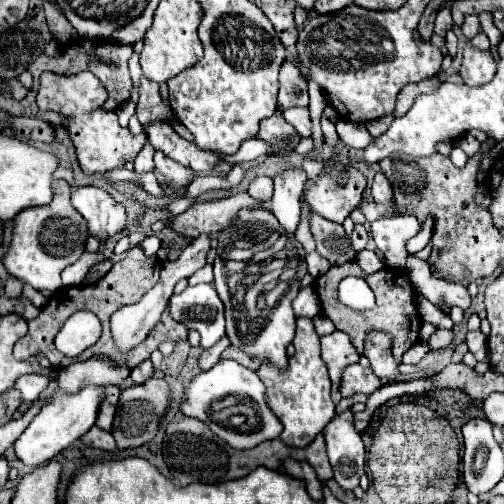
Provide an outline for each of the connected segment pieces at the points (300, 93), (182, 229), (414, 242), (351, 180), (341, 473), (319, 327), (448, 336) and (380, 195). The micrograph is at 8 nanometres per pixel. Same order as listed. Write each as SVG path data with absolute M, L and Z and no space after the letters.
M285 58L281 72L279 72L279 108L291 108L291 106L307 106L309 94L307 94L307 80L301 76L299 68L291 58Z
M247 192L233 194L223 200L213 202L195 202L183 214L175 216L169 228L185 238L195 238L201 234L217 234L231 222L231 216L237 216L241 208L265 208L261 202L253 200Z
M429 216L420 232L416 236L408 240L408 243L406 244L406 249L408 250L409 254L421 251L428 244L432 236L432 228L433 218Z
M329 160L325 162L325 170L321 172L319 178L305 182L305 200L313 212L319 212L319 216L333 222L343 222L359 206L365 186L367 180L357 168L353 168L351 164L347 166L339 160Z
M351 408L335 414L323 428L327 456L333 466L333 478L345 490L359 486L359 478L365 472L365 446L359 432L353 426Z
M321 314L313 318L313 324L315 324L315 332L317 332L319 336L331 334L331 332L335 330L335 324L331 324L331 320L329 320L327 316L321 316Z
M437 328L437 332L429 338L429 346L431 346L431 350L447 348L451 342L453 342L453 332L451 332L451 330L443 330L443 328Z
M377 172L375 174L375 180L373 180L373 198L377 202L387 202L387 200L393 200L393 188L391 188L391 182L385 178L383 172Z

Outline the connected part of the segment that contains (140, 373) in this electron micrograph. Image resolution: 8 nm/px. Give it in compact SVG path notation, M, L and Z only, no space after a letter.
M143 360L139 366L133 368L131 378L133 378L135 384L143 384L143 382L151 376L151 372L153 372L153 364L151 364L151 360Z

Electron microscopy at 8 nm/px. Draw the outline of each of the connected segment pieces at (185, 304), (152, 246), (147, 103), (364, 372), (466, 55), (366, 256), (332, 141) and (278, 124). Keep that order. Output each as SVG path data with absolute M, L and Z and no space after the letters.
M197 284L185 288L181 294L173 294L169 300L169 314L175 322L185 324L201 334L201 348L211 348L223 334L225 334L225 316L223 316L223 302L219 300L213 284Z
M151 235L146 237L145 240L142 241L140 243L140 246L145 255L147 257L151 257L157 255L157 252L161 247L161 242L155 235Z
M141 76L139 84L139 104L137 104L137 120L141 126L147 126L151 122L169 122L177 120L173 108L161 98L159 84Z
M351 364L341 372L339 380L339 394L341 398L349 398L353 394L373 394L381 388L379 378L371 372L371 368L365 368L361 364Z
M467 44L463 52L463 64L461 64L461 78L467 86L483 86L495 76L495 60L489 50L477 50Z
M364 249L357 254L356 262L365 274L373 274L379 269L378 264L375 264L375 252L372 250Z
M322 113L321 115L321 129L324 135L325 144L330 148L334 148L338 143L339 138L336 132L335 125L326 118L324 113Z
M281 110L277 114L261 120L257 138L263 140L265 144L269 144L273 148L273 156L281 156L281 154L293 152L295 146L301 140L301 136L297 134L297 130L291 124L285 122Z

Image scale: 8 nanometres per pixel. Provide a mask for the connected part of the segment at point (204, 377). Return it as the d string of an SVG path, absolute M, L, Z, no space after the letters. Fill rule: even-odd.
M231 360L217 362L209 372L201 372L201 374L193 376L185 384L179 410L181 410L183 416L191 416L191 418L197 418L197 420L205 422L215 436L219 436L231 448L237 448L237 450L255 448L261 442L277 438L283 430L279 420L275 420L275 414L267 408L263 382L259 380L259 376L249 368L243 368L235 360L233 362ZM231 394L237 396L237 398L249 398L253 404L249 404L249 406L247 404L237 404L237 406L231 406L231 408L219 408L219 402L225 400ZM231 416L241 416L241 418L231 418Z

